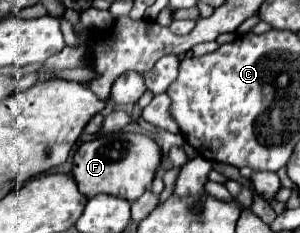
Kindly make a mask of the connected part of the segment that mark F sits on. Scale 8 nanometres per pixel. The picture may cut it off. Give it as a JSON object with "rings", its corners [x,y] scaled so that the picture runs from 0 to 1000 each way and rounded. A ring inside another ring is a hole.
{"rings":[[[457,567],[337,575],[330,592],[277,609],[257,635],[243,670],[237,755],[250,764],[263,824],[283,833],[290,850],[310,850],[343,824],[450,867],[510,781],[517,721],[530,712],[530,695],[537,695],[537,635],[490,575],[457,575]]]}

